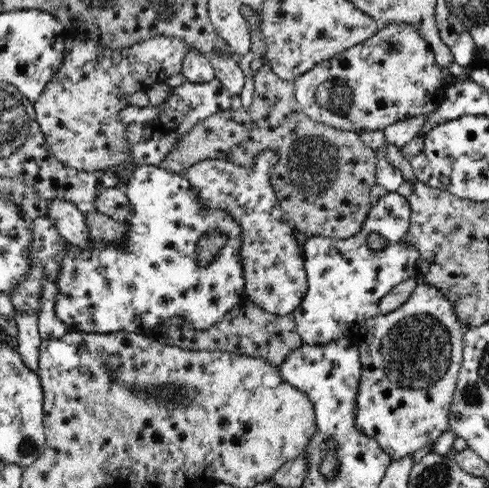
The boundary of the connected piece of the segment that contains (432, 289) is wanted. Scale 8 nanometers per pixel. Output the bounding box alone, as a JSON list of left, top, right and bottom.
[353,283,465,460]

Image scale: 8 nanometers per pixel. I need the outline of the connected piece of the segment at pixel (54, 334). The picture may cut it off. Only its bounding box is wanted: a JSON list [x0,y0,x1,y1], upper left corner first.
[38,280,72,340]

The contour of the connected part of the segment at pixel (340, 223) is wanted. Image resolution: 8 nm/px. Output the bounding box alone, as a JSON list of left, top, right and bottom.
[159,9,377,240]

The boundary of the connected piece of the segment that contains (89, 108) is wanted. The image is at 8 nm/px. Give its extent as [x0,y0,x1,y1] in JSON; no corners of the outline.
[33,36,190,185]

